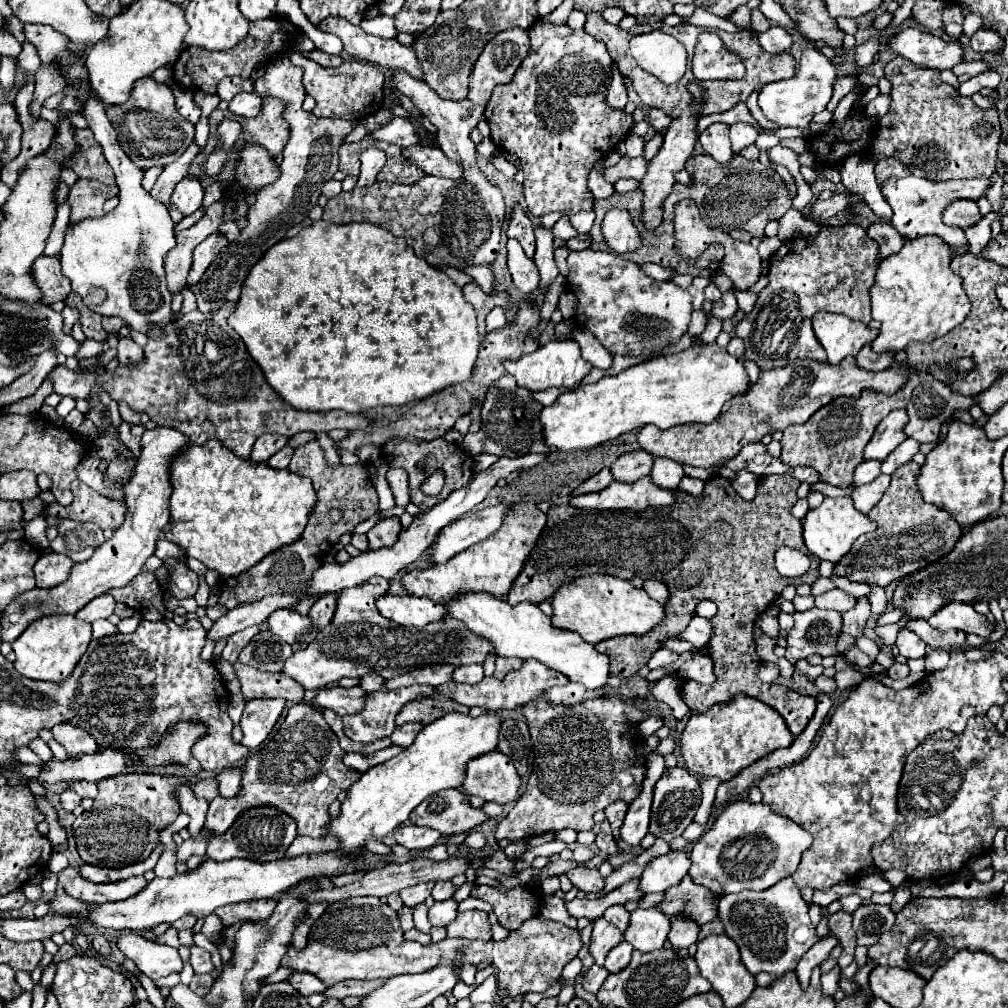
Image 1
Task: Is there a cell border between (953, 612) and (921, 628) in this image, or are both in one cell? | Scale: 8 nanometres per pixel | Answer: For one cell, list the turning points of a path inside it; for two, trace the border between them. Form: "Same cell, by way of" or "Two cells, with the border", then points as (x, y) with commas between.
Two cells, with the border (926, 619), (926, 621), (937, 630), (943, 632), (963, 631), (967, 634)

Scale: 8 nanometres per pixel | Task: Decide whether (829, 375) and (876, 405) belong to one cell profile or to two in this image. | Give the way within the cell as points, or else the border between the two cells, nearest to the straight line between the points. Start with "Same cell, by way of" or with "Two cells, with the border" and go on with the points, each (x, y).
Two cells, with the border (815, 413), (840, 397), (859, 399), (859, 396), (864, 391), (880, 392), (882, 395), (887, 396), (895, 395), (906, 387), (907, 380)

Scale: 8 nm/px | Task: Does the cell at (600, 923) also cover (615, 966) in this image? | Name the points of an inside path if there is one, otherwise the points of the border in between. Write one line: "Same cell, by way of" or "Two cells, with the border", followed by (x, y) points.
Two cells, with the border (604, 965), (607, 954), (615, 946), (617, 946), (617, 944), (620, 944), (624, 939)

